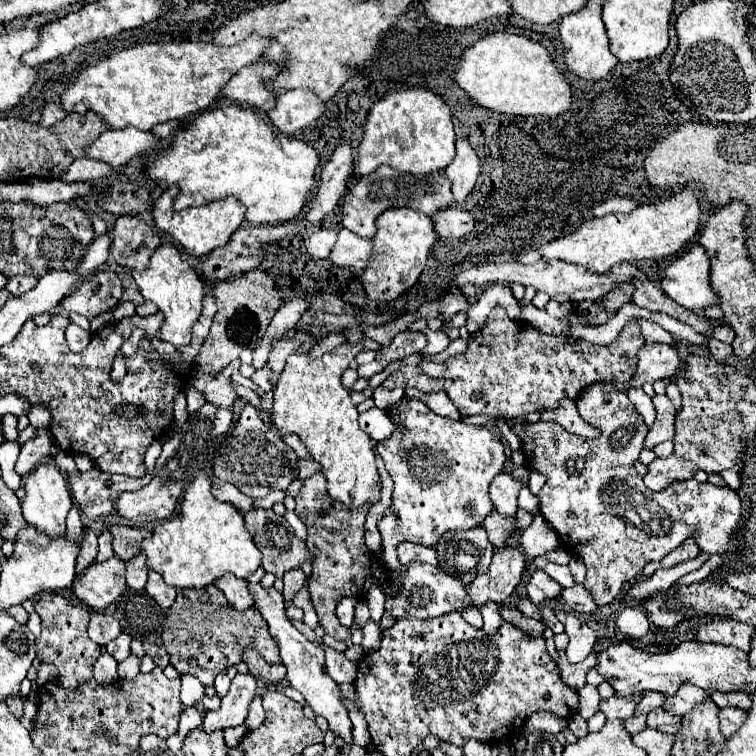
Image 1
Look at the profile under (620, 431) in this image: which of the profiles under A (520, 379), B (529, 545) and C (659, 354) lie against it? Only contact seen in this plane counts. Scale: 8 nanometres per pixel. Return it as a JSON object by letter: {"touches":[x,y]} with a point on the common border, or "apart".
{"A":{"touches":[594,383]},"B":{"touches":[551,526]},"C":{"touches":[619,388]}}

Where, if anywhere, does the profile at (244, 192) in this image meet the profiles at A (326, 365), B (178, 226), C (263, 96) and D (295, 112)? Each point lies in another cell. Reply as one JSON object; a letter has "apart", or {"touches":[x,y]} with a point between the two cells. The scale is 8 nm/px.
{"A":"apart","B":{"touches":[206,203]},"C":{"touches":[249,107]},"D":{"touches":[276,128]}}

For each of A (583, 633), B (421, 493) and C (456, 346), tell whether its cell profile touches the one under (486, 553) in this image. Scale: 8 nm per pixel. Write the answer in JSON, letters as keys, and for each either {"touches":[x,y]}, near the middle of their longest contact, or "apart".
{"A":"apart","B":{"touches":[456,530]},"C":"apart"}

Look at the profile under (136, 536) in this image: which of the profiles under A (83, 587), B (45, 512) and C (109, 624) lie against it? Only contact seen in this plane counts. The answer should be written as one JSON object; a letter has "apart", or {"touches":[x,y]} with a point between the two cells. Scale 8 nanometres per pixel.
{"A":{"touches":[120,558]},"B":"apart","C":"apart"}

